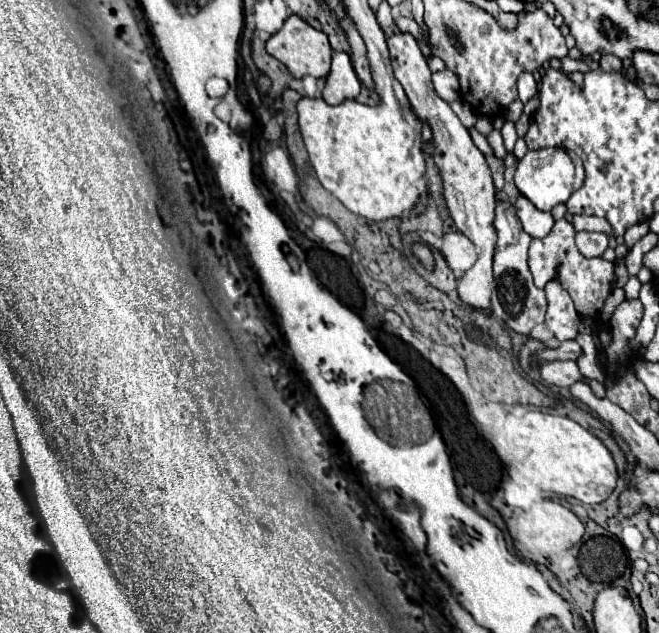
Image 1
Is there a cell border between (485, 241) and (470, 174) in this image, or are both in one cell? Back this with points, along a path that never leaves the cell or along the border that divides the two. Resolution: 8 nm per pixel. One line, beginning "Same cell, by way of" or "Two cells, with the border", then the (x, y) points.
Same cell, by way of (474, 228)

